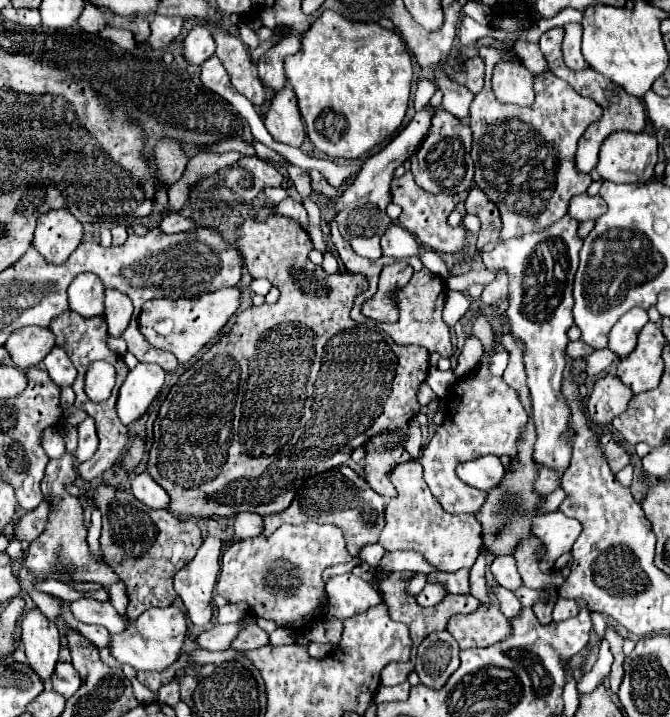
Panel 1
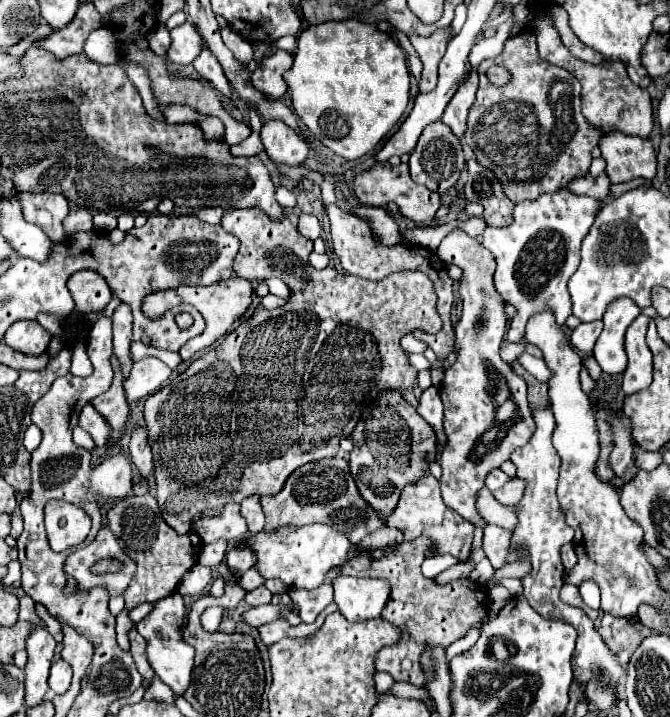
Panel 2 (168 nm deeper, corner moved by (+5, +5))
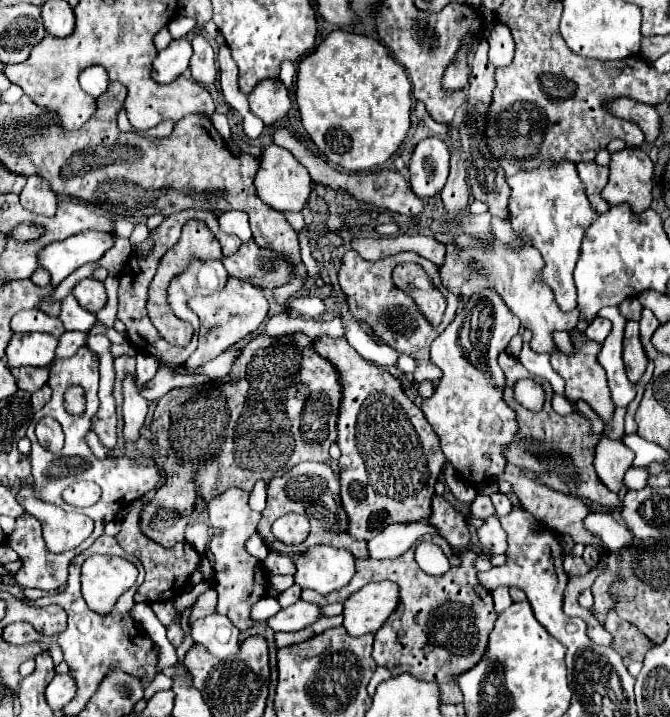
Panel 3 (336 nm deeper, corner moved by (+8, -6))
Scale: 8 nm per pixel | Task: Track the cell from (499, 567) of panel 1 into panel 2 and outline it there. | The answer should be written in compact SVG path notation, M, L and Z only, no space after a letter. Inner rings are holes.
M489 524L483 532L485 532L485 536L483 536L485 556L497 570L507 564L507 548L511 546L511 532L507 532L505 528L493 526L493 524Z

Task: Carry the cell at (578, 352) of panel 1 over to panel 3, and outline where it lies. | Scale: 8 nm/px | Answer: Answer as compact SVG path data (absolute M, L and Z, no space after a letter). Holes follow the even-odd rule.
M596 317L596 319L588 325L586 335L588 335L590 339L594 339L594 341L602 343L602 341L608 337L608 333L610 333L610 331L612 331L612 323L610 323L608 319L604 319L604 317Z

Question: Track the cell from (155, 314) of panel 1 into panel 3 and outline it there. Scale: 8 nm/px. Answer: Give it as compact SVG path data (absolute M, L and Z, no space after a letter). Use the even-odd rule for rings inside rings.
M228 277L228 283L222 291L216 291L208 297L194 297L188 301L188 305L200 317L200 343L198 349L186 361L186 367L192 369L202 367L228 347L244 339L248 333L254 333L268 315L268 299L264 291L252 283L244 283L234 277Z

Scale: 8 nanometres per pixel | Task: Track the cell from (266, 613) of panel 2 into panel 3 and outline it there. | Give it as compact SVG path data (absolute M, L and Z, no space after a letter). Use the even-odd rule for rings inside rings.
M298 601L294 605L282 609L274 617L270 617L268 625L274 631L300 631L300 629L316 623L320 617L322 617L320 605L308 603L308 601Z

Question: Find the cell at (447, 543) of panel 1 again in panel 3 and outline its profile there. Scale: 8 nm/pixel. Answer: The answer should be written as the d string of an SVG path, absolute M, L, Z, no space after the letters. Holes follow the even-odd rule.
M434 497L432 499L432 517L428 519L430 525L438 527L440 535L456 549L464 551L470 543L470 533L468 525L462 517L460 511L456 511L444 497Z

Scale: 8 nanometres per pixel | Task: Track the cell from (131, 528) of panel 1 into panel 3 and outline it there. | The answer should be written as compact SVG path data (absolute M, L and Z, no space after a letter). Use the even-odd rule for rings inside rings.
M134 501L132 503L132 511L128 513L128 517L124 519L122 523L122 529L118 533L118 543L120 547L126 551L126 553L132 553L136 555L142 565L144 565L144 571L146 571L146 579L144 579L144 585L138 589L136 593L136 603L154 603L154 601L170 601L170 597L164 597L164 595L178 595L184 591L184 587L188 585L188 579L190 575L196 571L198 563L200 563L200 557L196 553L196 549L182 541L182 543L176 543L172 549L166 549L166 547L160 547L156 545L154 541L146 539L146 535L142 535L140 531L140 525L138 525L138 513L140 513L140 507L142 507L142 501Z

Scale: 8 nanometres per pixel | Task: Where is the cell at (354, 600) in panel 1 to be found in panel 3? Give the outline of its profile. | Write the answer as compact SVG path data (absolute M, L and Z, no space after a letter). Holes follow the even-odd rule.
M370 583L346 599L344 627L352 637L376 633L392 615L392 611L396 611L398 603L400 599L396 583Z

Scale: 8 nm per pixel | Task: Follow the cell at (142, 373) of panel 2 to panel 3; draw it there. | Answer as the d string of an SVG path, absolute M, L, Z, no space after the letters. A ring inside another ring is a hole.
M138 353L138 355L136 355L136 361L138 361L138 365L136 365L138 383L144 385L146 381L150 381L150 379L156 375L160 363L158 363L158 359L156 359L154 355L144 355L144 353Z

